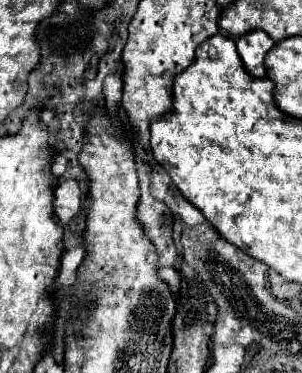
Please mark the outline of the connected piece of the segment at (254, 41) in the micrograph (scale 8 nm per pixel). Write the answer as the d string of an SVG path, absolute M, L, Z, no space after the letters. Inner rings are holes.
M251 30L251 34L243 34L237 38L237 52L243 60L245 70L255 78L265 78L265 54L275 46L275 42L269 38L269 34L261 30Z

